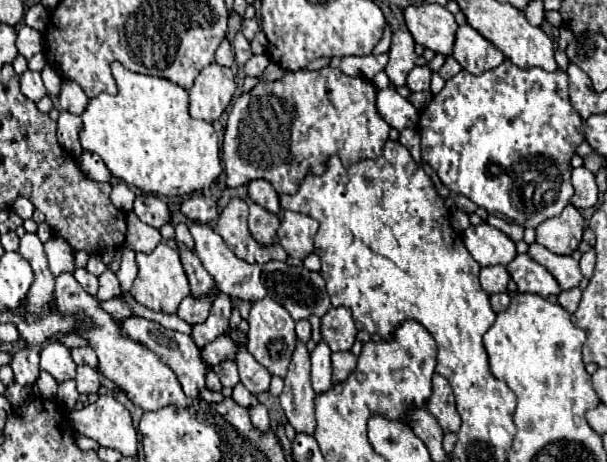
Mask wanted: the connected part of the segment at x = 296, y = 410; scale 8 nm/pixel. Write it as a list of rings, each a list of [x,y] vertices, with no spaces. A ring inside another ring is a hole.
[[[297,341],[295,353],[291,357],[291,365],[285,375],[285,389],[279,395],[281,407],[289,419],[289,425],[297,433],[313,435],[315,429],[315,415],[313,415],[313,397],[315,391],[311,389],[309,381],[309,351],[303,341]]]

